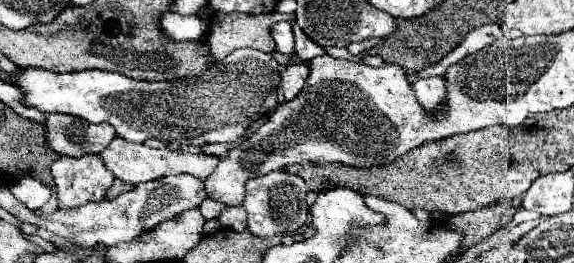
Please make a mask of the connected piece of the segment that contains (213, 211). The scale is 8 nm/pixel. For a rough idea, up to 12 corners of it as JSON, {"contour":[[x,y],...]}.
{"contour":[[206,199],[200,213],[206,221],[216,219],[224,205]]}

